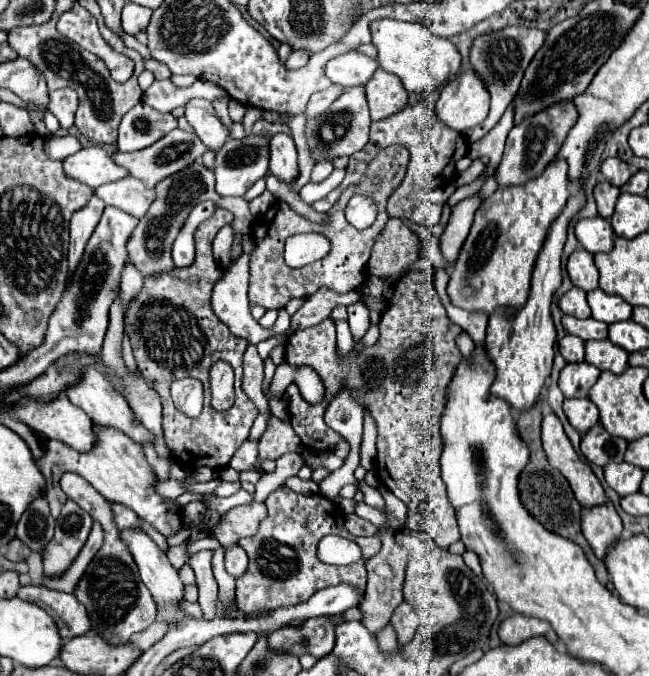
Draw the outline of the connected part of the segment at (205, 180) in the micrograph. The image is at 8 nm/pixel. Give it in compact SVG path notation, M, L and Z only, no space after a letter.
M202 160L194 162L194 166L188 166L186 170L172 174L172 178L162 180L158 186L158 198L152 202L146 218L140 220L140 224L136 226L130 242L128 242L128 252L130 252L130 262L138 268L138 272L148 278L154 274L164 274L174 270L174 262L172 262L172 244L180 232L182 222L186 220L186 216L190 214L190 210L204 202L204 200L212 200L214 204L224 200L222 196L216 194L214 190L214 172L204 168Z

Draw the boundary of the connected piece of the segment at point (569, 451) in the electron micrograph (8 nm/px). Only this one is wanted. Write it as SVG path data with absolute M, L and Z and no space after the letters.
M548 414L542 420L542 444L548 462L566 476L582 508L594 508L606 504L602 484L598 482L590 466L582 462L576 450L572 448L556 414Z

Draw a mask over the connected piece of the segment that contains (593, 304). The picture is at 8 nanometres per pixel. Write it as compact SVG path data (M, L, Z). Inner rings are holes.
M600 288L588 292L588 304L592 308L592 316L606 324L614 324L618 320L628 320L632 316L632 306L624 298L606 294Z

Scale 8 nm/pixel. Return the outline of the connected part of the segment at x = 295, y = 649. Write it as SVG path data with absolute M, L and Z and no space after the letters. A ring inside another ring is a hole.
M328 616L308 618L302 628L280 628L270 634L270 646L290 650L296 656L308 652L316 658L324 658L334 648L334 624Z

